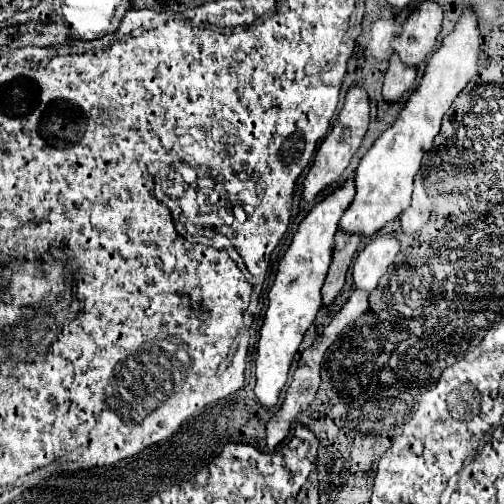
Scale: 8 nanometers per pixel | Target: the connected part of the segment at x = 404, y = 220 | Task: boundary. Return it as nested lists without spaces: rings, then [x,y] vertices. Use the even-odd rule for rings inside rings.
[[[419,172],[414,179],[411,204],[407,210],[401,212],[399,220],[401,220],[401,226],[405,232],[415,232],[421,226],[425,226],[429,216],[431,216],[431,200],[425,191],[422,172]]]

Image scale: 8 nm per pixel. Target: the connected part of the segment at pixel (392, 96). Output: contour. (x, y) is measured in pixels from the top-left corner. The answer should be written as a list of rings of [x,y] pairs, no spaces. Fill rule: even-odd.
[[[393,54],[389,60],[389,70],[385,72],[383,84],[383,98],[387,102],[399,100],[415,86],[415,68],[405,66],[399,62],[399,54]]]

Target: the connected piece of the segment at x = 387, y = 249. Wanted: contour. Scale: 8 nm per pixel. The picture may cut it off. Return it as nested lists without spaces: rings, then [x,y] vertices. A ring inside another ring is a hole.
[[[393,232],[377,234],[355,258],[353,262],[353,280],[361,290],[371,292],[385,270],[393,264],[399,252],[399,240]]]

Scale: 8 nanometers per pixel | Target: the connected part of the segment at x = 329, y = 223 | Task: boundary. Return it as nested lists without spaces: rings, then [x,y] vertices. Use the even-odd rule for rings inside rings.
[[[349,176],[337,190],[329,192],[319,204],[315,204],[309,214],[299,224],[291,246],[279,262],[275,282],[269,290],[269,308],[265,322],[261,326],[261,338],[257,348],[257,386],[255,394],[263,406],[273,406],[279,400],[279,392],[287,382],[291,360],[303,340],[305,330],[313,324],[321,308],[321,286],[331,264],[331,254],[335,246],[335,232],[339,220],[355,196],[353,176]]]

